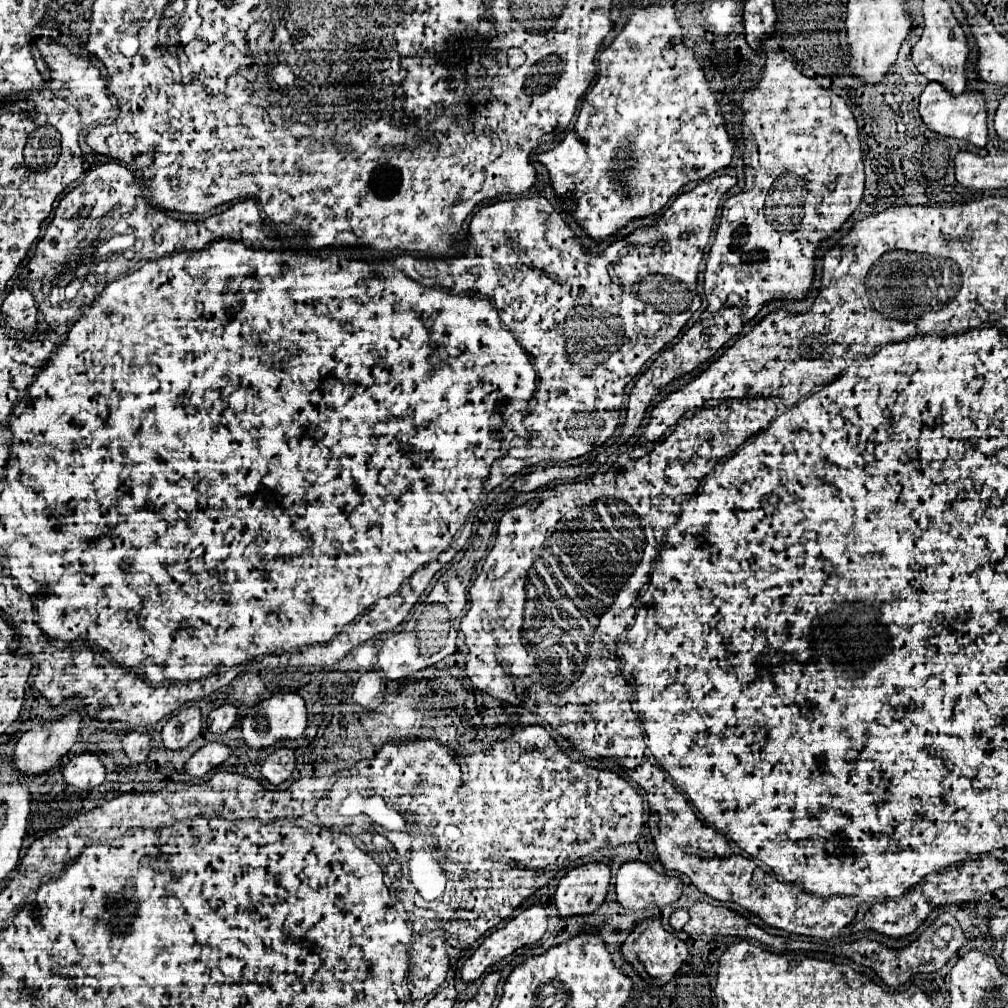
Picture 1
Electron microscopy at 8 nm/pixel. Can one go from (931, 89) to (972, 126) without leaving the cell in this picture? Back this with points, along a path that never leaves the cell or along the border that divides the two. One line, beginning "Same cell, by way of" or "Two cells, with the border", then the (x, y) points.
Same cell, by way of (953, 107)

